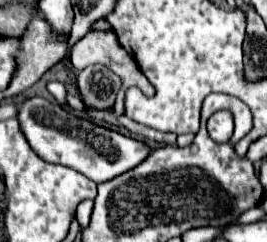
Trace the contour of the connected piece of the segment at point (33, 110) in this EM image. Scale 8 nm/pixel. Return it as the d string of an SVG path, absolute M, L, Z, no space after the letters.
M33 97L21 103L17 117L21 121L25 139L41 159L71 167L95 183L105 183L115 179L117 175L123 175L125 171L131 171L133 167L143 163L151 153L151 149L143 141L99 127L89 119L77 117L73 111L63 109L57 103L53 105L41 97Z

